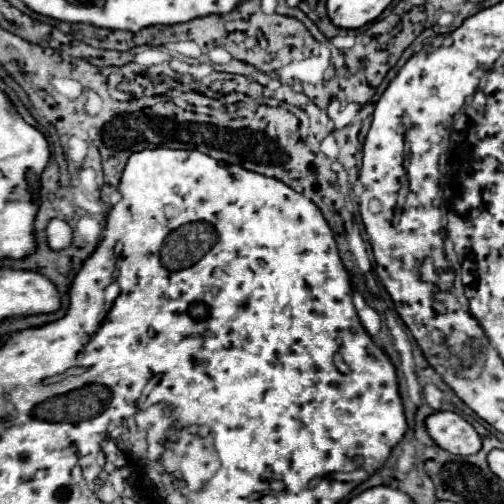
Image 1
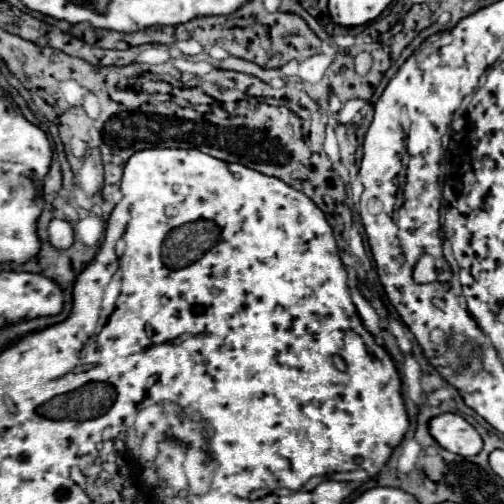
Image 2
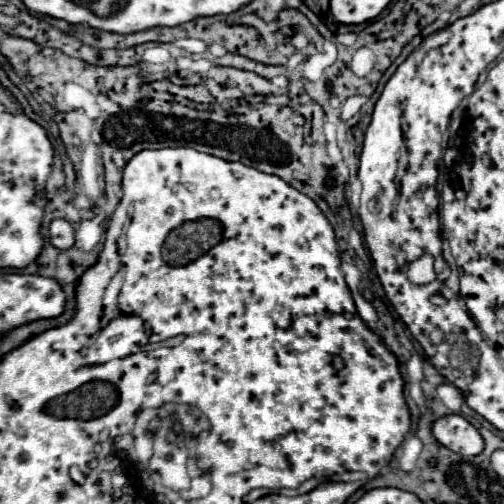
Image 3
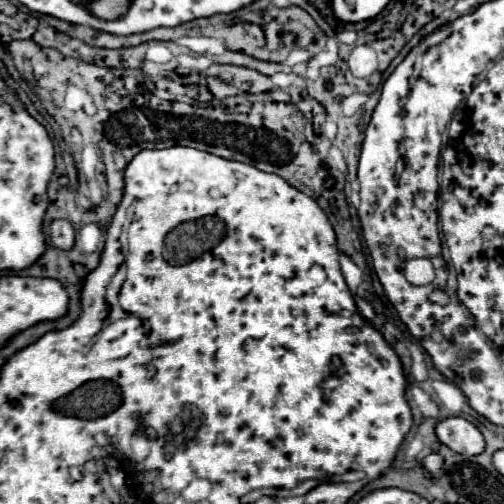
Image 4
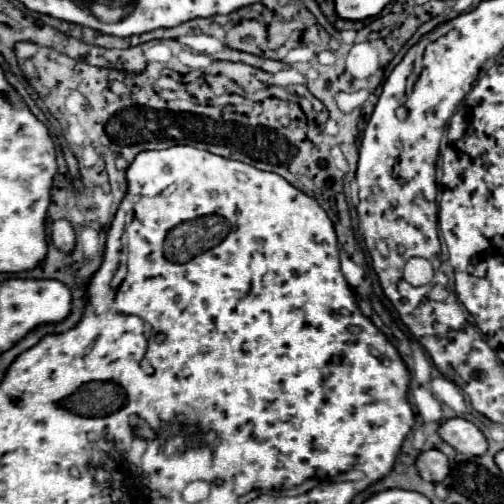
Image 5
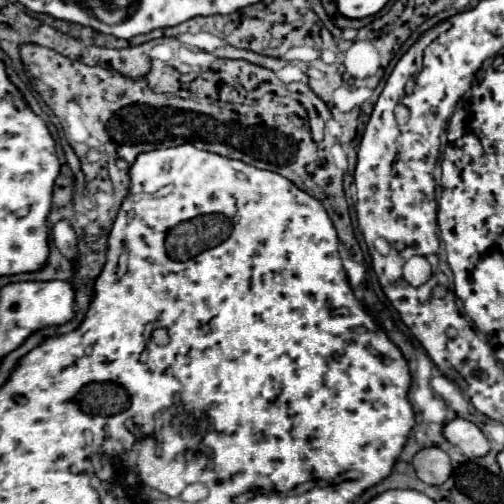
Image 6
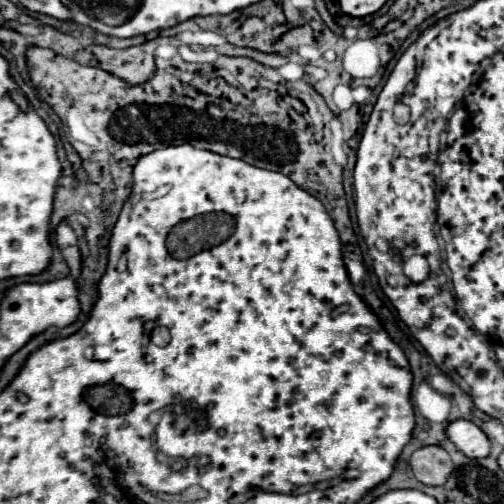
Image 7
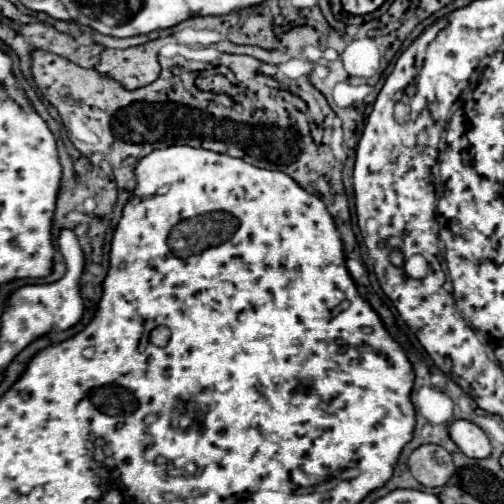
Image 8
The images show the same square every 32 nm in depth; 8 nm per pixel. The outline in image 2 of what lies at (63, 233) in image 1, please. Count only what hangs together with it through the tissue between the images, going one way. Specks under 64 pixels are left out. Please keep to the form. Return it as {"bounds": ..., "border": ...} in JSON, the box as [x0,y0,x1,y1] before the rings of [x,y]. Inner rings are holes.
{"bounds":[48,219,74,250],"border":[[[53,219],[48,226],[48,238],[50,244],[58,250],[69,248],[74,241],[74,231],[70,222],[61,219]]]}

